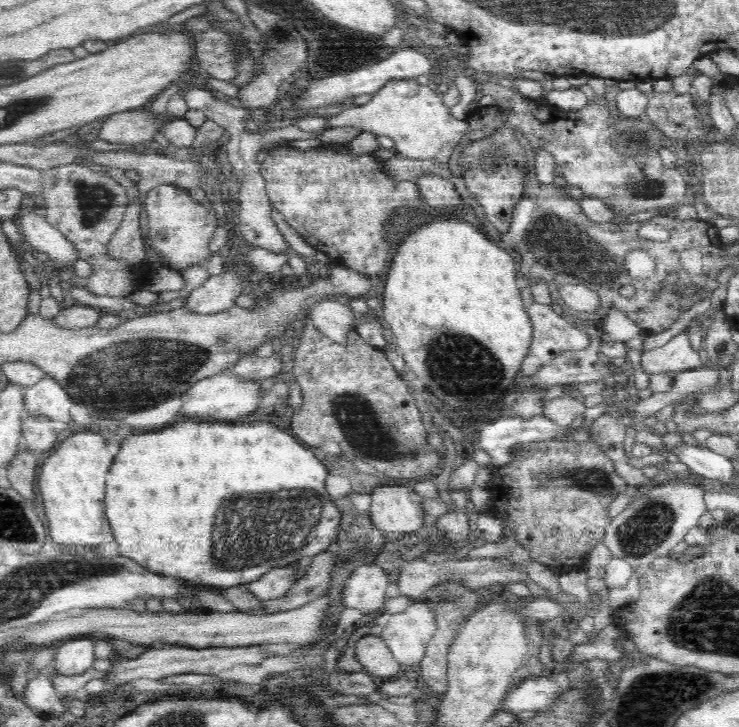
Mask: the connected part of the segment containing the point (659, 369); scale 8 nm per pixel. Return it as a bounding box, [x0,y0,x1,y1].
[640,331,702,374]

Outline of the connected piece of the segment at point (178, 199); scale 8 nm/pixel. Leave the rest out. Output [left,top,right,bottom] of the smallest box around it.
[143,184,217,276]

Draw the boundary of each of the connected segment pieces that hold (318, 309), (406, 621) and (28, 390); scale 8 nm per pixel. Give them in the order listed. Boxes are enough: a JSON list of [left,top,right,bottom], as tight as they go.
[[311,301,360,345],[380,599,436,665],[23,374,75,422]]

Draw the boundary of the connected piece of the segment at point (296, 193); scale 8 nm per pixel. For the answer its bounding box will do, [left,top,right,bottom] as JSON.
[259,146,426,277]

